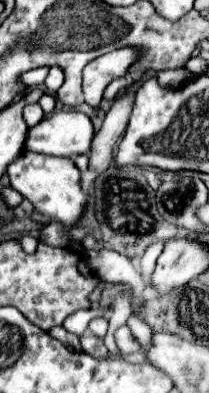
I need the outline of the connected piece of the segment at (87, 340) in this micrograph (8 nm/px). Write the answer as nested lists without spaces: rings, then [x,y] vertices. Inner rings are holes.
[[[84,333],[84,335],[80,337],[80,341],[82,341],[84,353],[92,355],[94,359],[106,359],[106,357],[108,357],[108,349],[104,347],[104,341],[98,339],[98,337],[94,337],[92,333]]]

